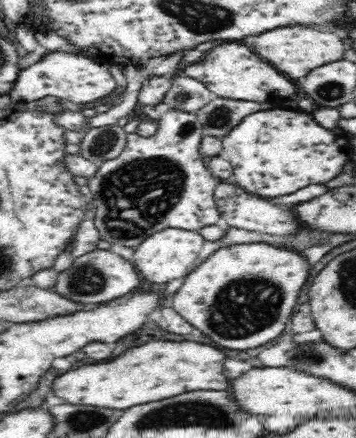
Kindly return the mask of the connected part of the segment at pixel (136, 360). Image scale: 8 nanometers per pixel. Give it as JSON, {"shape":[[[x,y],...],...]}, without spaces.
{"shape":[[[148,342],[126,350],[112,362],[88,364],[70,370],[52,382],[52,390],[63,402],[80,406],[100,406],[126,410],[136,404],[164,400],[190,390],[226,390],[222,360],[226,356],[206,344],[198,342]]]}

